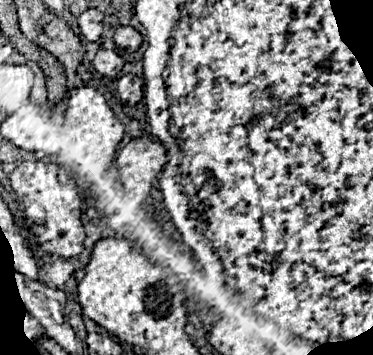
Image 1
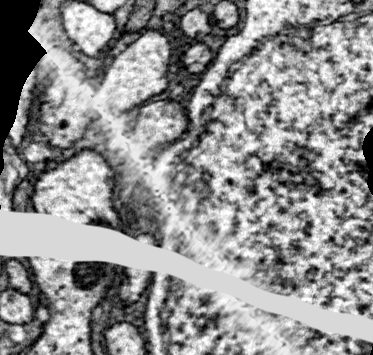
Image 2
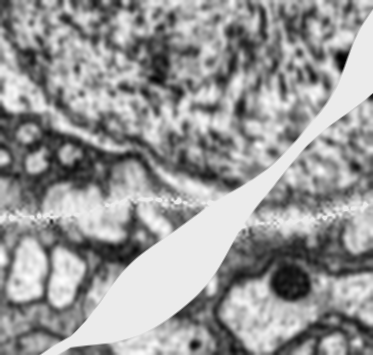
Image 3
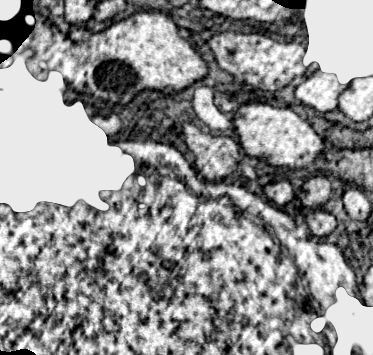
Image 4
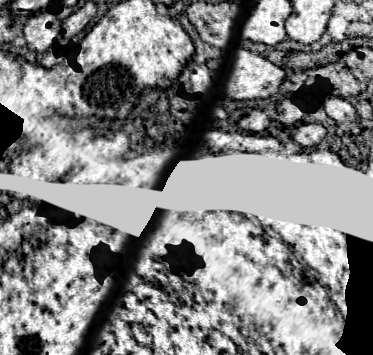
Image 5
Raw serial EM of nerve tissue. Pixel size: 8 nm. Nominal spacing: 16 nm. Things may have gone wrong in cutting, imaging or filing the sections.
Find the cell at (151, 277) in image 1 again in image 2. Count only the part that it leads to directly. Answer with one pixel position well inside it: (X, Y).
(73, 202)

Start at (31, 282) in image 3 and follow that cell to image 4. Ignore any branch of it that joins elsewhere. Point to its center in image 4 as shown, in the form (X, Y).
(360, 102)

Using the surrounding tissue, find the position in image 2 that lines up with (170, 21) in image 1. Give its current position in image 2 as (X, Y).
(270, 28)

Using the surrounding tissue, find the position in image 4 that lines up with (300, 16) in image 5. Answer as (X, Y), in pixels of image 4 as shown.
(354, 93)

